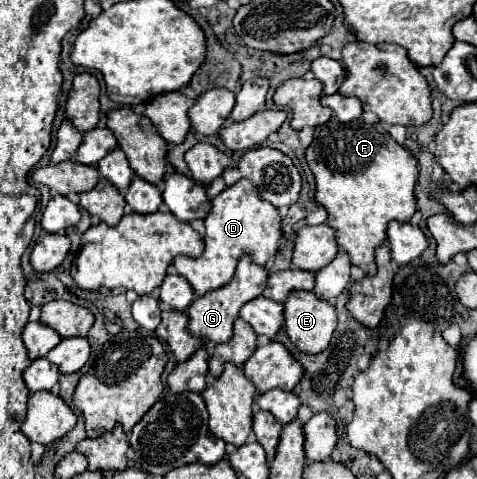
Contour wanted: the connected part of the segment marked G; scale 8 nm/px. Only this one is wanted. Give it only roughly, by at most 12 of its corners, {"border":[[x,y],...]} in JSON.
{"border":[[241,258],[235,278],[189,306],[191,334],[229,342],[241,306],[263,294],[265,266]]}

